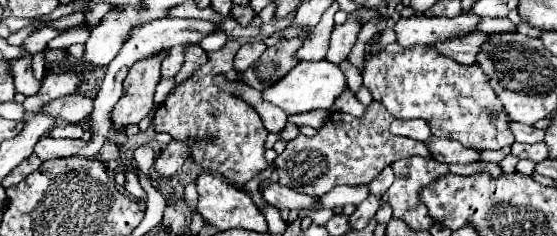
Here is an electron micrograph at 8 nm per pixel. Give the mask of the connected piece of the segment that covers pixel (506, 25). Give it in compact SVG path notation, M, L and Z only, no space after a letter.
M482 17L478 29L484 31L484 33L506 33L506 31L516 31L516 25L514 25L510 19L492 19L492 17Z

